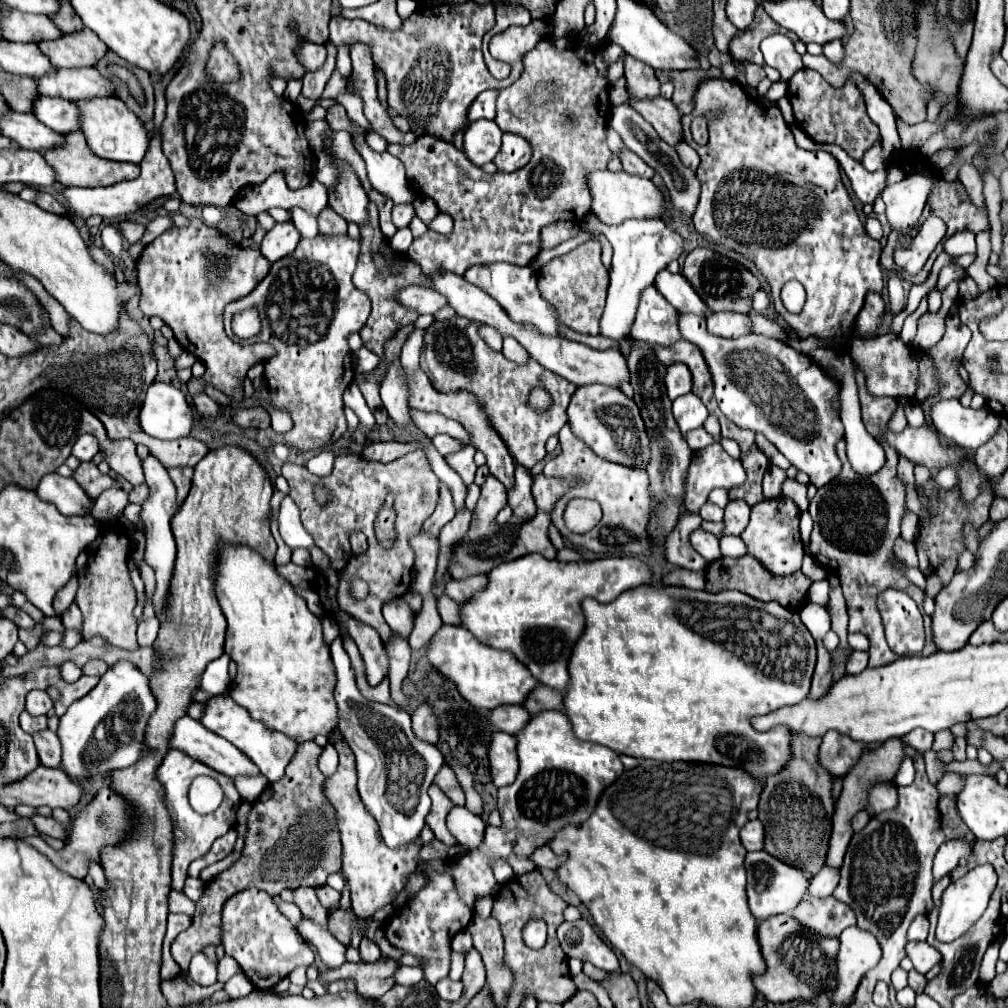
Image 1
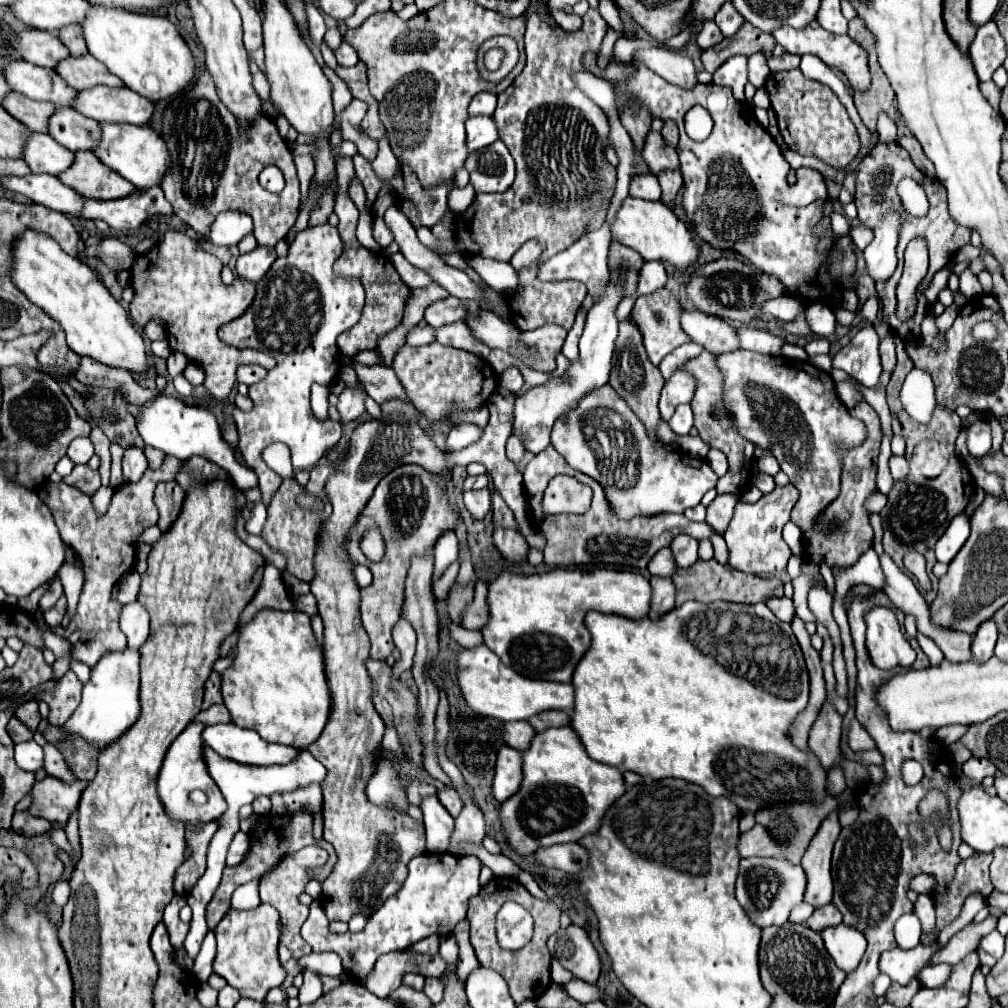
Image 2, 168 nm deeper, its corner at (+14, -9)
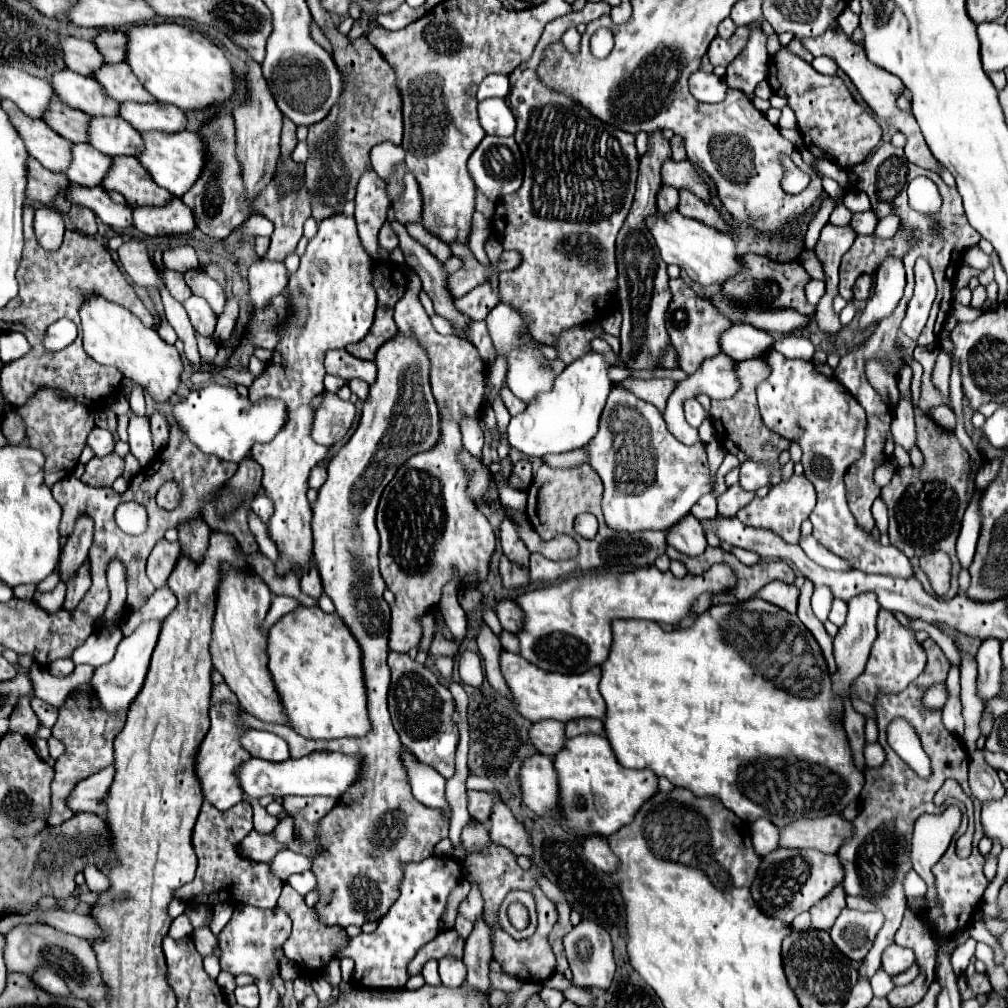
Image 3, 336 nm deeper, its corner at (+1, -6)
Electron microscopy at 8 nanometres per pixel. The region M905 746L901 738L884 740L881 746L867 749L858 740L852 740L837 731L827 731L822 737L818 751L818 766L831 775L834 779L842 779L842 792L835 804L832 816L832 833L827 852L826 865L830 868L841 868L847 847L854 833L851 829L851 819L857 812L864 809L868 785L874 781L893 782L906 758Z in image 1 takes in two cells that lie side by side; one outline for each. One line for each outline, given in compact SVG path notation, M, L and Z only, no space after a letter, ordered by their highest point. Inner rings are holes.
M827 731L818 751L818 766L834 779L842 779L859 761L865 745L837 731Z
M890 738L884 740L877 748L864 749L859 757L859 761L842 777L842 792L835 804L835 811L832 816L832 833L827 852L826 865L830 868L841 868L847 847L854 833L851 829L851 819L857 812L864 809L868 785L874 781L893 782L895 775L899 772L904 759L906 758L905 746L907 744L901 738Z

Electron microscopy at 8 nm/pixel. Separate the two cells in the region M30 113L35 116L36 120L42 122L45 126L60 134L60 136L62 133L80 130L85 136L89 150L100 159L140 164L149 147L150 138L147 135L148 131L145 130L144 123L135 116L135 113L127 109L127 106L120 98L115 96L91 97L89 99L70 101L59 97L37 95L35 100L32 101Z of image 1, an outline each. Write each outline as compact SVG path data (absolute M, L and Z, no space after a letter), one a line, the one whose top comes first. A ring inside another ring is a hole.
M37 95L30 113L36 120L62 135L80 130L79 114L74 101L59 97Z
M115 96L91 97L74 101L79 114L79 127L81 133L85 136L87 147L100 159L112 160L116 162L127 162L140 164L149 147L150 138L145 130L145 125L135 113L130 112L124 102Z

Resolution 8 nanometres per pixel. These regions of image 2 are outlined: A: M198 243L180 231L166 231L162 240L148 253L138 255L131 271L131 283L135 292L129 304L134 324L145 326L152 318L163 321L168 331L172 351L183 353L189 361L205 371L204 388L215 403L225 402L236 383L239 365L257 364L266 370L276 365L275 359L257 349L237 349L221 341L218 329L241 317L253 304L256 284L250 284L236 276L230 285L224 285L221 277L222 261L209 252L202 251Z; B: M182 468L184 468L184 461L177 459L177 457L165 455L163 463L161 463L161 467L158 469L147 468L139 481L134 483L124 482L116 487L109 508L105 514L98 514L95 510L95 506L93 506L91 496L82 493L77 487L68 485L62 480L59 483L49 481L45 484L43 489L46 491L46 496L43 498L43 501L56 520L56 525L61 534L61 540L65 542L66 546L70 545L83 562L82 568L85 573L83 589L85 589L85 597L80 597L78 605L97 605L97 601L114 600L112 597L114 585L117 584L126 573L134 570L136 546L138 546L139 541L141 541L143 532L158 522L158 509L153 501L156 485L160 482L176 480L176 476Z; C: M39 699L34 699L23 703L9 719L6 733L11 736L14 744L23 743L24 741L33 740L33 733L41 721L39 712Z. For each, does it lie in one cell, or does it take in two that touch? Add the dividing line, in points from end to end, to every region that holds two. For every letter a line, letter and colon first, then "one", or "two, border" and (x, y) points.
A: one
B: one
C: two, border (13, 716), (16, 716), (33, 732)

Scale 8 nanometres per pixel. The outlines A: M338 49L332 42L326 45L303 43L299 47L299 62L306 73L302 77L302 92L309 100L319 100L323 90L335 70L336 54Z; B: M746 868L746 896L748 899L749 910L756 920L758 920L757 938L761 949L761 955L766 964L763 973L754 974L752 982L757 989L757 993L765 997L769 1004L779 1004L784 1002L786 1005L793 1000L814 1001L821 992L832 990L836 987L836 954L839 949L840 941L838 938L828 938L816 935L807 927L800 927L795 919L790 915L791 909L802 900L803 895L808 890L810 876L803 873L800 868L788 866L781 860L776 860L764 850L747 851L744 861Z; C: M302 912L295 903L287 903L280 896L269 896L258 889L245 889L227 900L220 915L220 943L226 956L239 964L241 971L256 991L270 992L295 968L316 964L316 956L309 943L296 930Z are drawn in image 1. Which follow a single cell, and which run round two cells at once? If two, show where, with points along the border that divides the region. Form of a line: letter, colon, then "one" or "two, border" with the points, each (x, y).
A: two, border (326, 45), (325, 48), (327, 50), (324, 62), (315, 70), (308, 70), (306, 72)
B: two, border (789, 913), (777, 913), (758, 921)
C: two, border (272, 897), (271, 899), (276, 907), (295, 927)

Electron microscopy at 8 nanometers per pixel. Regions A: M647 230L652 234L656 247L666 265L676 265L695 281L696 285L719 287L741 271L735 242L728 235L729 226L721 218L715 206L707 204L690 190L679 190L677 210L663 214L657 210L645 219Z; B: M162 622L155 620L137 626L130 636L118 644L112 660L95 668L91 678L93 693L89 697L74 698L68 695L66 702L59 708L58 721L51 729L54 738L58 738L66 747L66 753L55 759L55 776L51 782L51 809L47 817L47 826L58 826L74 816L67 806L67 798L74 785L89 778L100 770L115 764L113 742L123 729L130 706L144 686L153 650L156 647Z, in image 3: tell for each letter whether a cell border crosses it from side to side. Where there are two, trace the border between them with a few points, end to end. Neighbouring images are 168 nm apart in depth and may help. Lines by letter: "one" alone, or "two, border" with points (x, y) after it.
A: two, border (677, 208), (687, 217), (695, 218), (720, 231), (727, 232)
B: two, border (94, 692), (100, 706), (108, 714), (116, 714), (118, 712), (125, 714)

